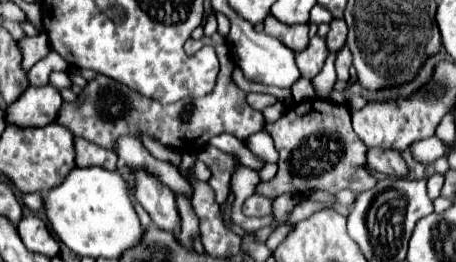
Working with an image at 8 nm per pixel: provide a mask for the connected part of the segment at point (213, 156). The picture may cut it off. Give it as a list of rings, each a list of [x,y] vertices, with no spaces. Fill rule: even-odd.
[[[205,145],[199,153],[197,153],[197,159],[201,159],[209,169],[211,169],[211,179],[209,179],[209,185],[213,187],[215,195],[217,195],[217,203],[223,205],[231,193],[231,187],[229,187],[229,179],[231,179],[231,173],[233,173],[233,155],[229,153],[223,153],[219,151],[217,147],[213,145]]]

